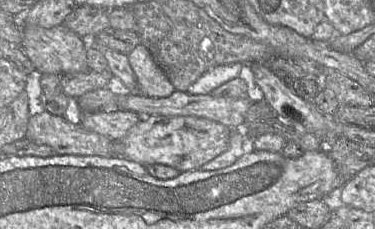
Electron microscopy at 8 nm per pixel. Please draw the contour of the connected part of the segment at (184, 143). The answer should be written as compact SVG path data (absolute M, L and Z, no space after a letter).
M149 116L141 121L130 133L119 142L116 142L115 156L128 159L143 166L162 164L177 169L180 173L198 171L201 167L213 160L229 148L231 129L221 123L195 116Z

